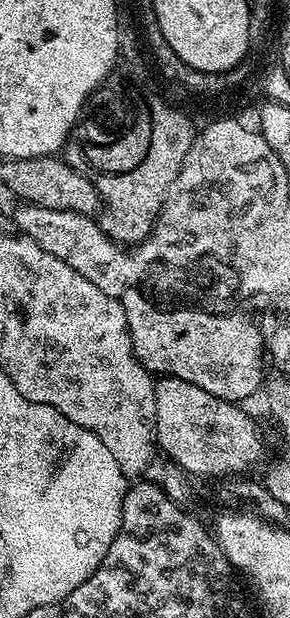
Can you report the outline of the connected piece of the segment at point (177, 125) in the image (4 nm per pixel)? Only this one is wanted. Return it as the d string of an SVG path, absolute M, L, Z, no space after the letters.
M165 99L159 104L150 104L150 112L162 112L162 116L154 116L154 140L150 140L150 156L142 156L139 161L128 163L127 172L90 172L78 156L71 157L68 162L81 175L93 181L104 205L97 217L98 226L103 234L123 246L137 246L154 231L168 190L172 182L176 182L176 174L180 166L184 166L184 158L188 158L188 150L196 135L196 128L190 125L189 118Z

